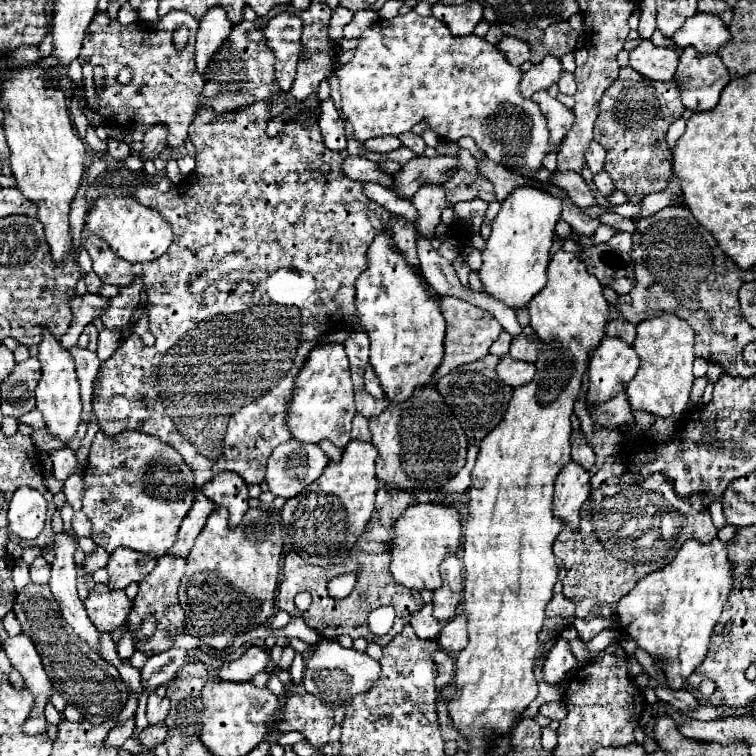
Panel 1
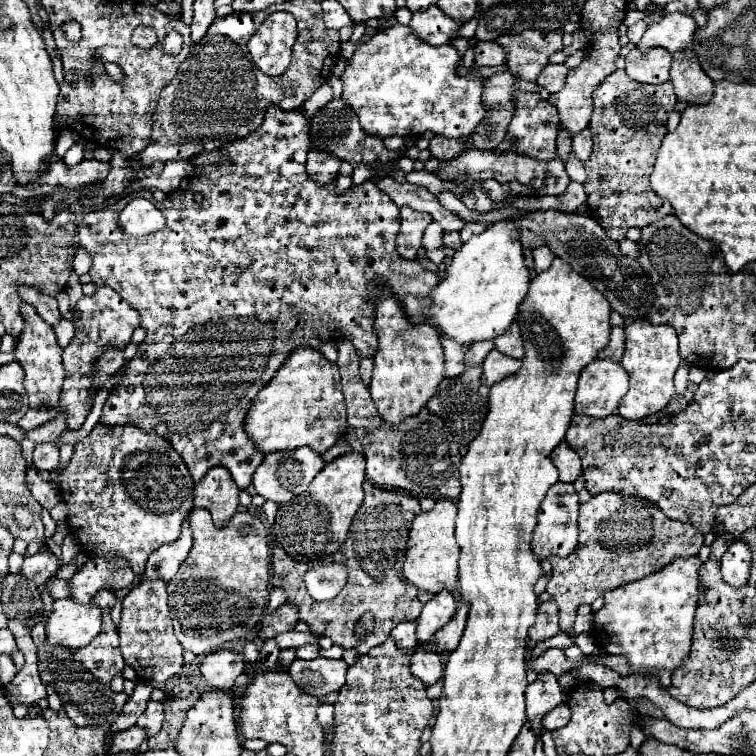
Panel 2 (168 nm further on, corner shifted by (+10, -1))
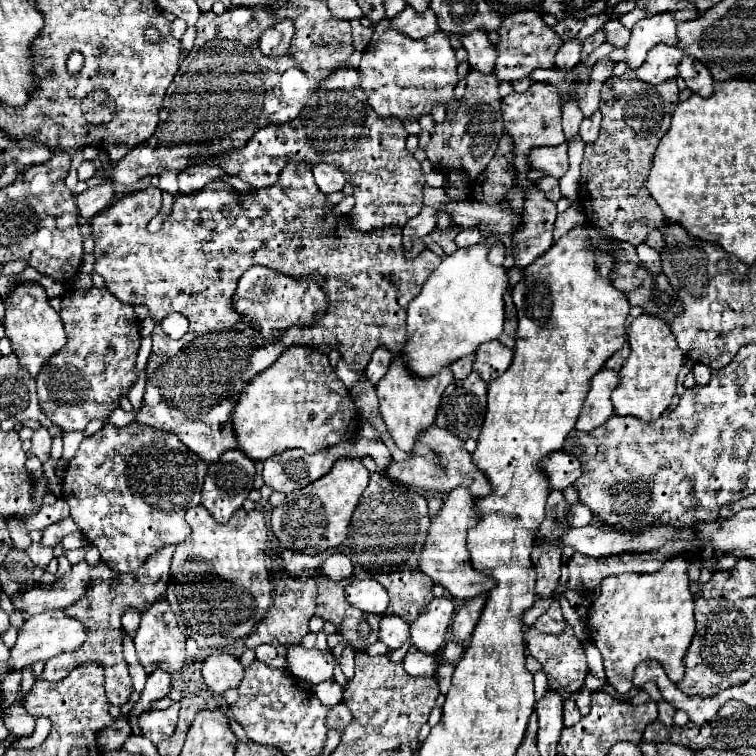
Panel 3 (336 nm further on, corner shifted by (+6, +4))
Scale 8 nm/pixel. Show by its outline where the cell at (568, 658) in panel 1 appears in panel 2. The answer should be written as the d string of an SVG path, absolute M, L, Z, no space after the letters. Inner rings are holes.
M551 673L539 675L539 679L527 687L525 701L527 701L527 719L531 721L535 735L541 737L545 729L543 717L563 701L563 689L557 683L557 677Z

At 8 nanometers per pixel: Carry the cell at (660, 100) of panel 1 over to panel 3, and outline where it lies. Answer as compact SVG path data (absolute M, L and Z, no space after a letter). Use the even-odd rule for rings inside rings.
M635 76L627 80L613 80L609 78L601 88L601 132L599 138L593 144L585 146L585 156L581 162L581 180L579 180L579 204L583 212L587 214L587 220L607 232L609 238L615 240L627 240L633 246L641 244L645 236L661 228L665 224L665 216L659 208L659 204L649 196L649 190L645 188L645 180L649 176L649 168L653 166L653 156L659 140L669 130L673 110L679 102L679 88L677 80L667 80L663 84L645 84L637 80Z

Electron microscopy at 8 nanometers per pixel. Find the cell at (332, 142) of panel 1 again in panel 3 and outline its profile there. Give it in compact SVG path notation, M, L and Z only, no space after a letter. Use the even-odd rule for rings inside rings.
M317 164L317 168L313 168L313 176L317 186L321 188L321 192L331 194L331 192L339 192L345 186L345 172L337 172L337 168L329 166L329 164Z

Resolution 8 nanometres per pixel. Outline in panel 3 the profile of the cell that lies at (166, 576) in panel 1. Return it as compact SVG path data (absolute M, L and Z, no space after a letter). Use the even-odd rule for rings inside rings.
M165 598L153 602L151 608L141 612L141 624L135 632L135 650L137 650L139 662L143 664L147 674L151 674L155 670L165 670L165 672L177 674L185 666L185 634L179 630L177 618L173 616L169 602Z

